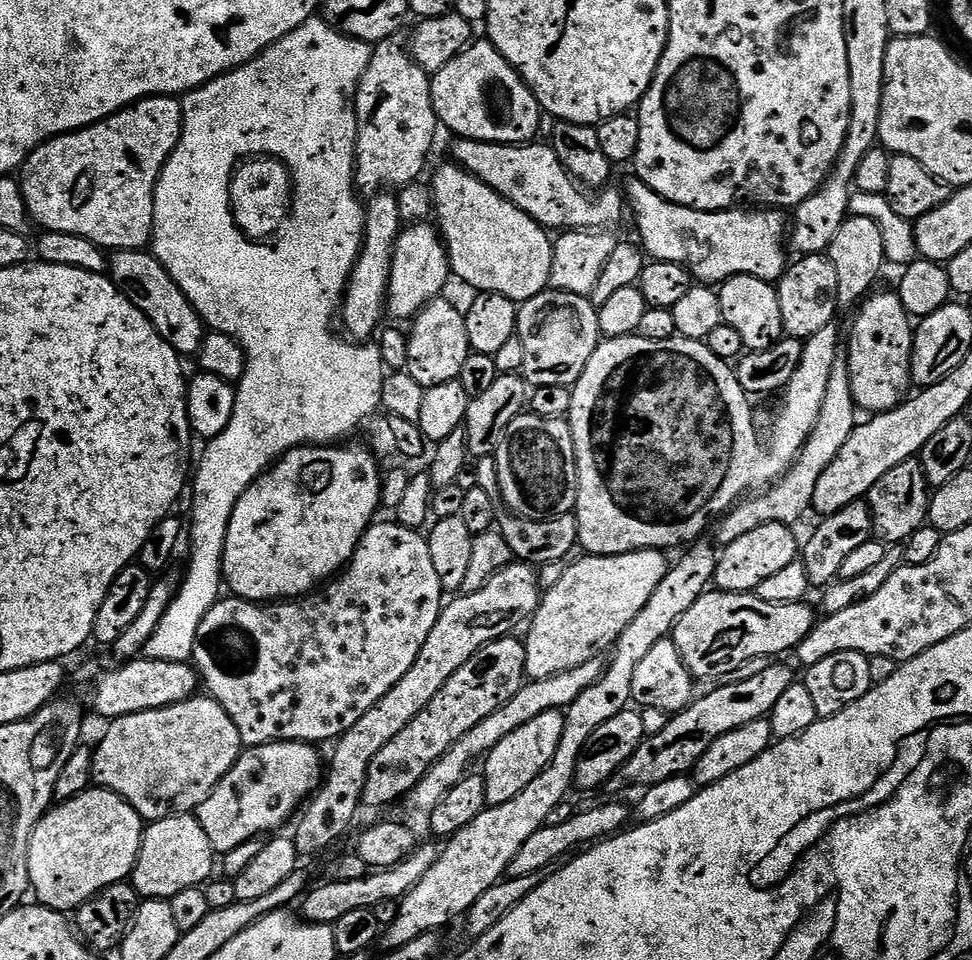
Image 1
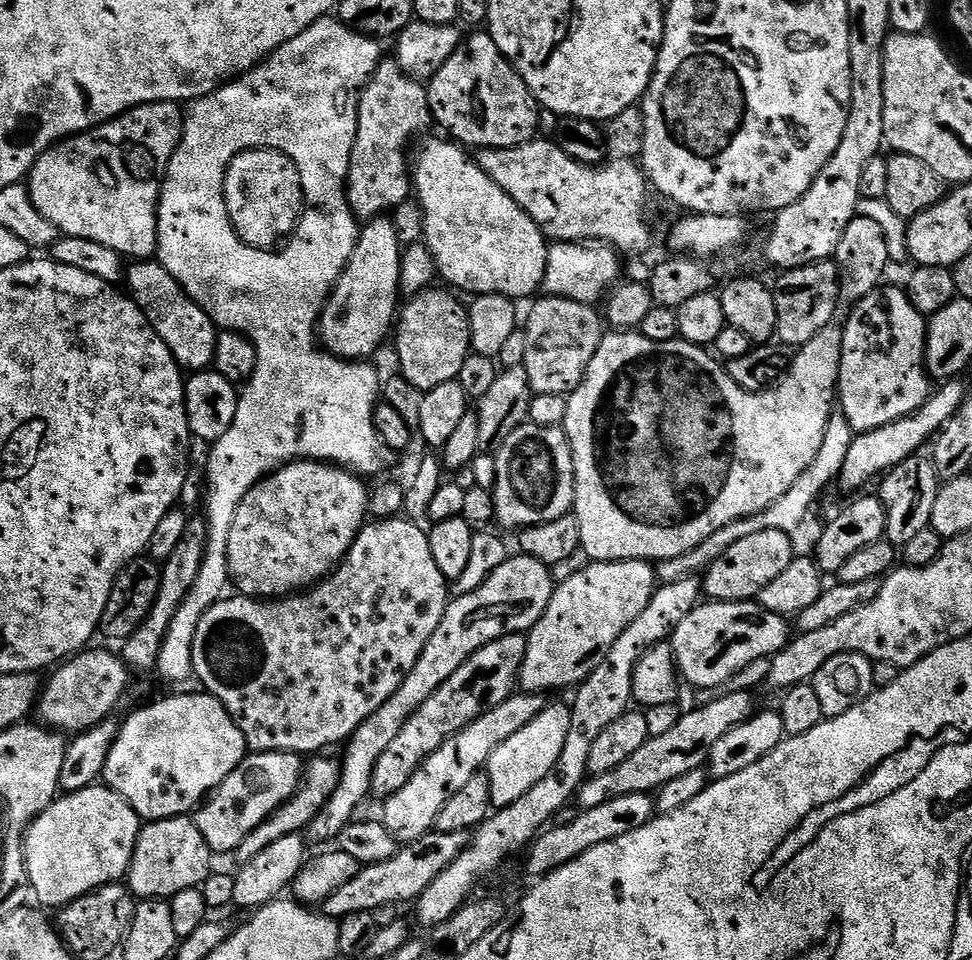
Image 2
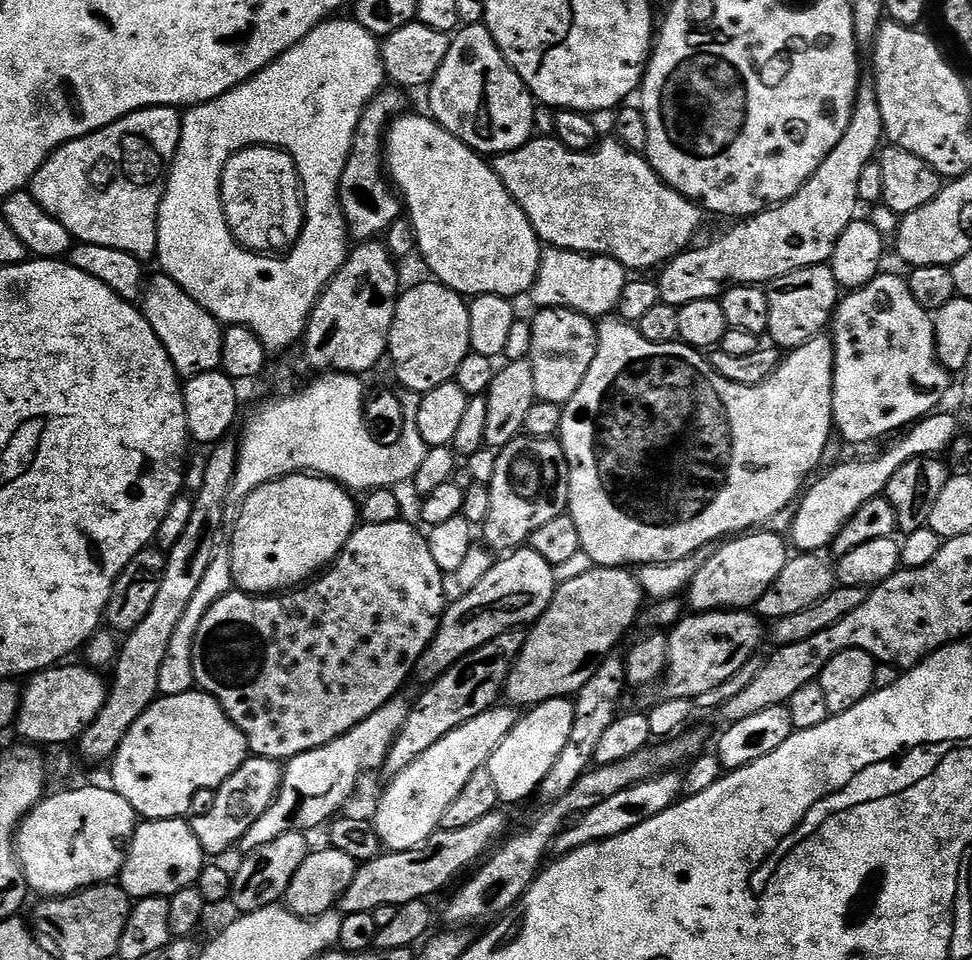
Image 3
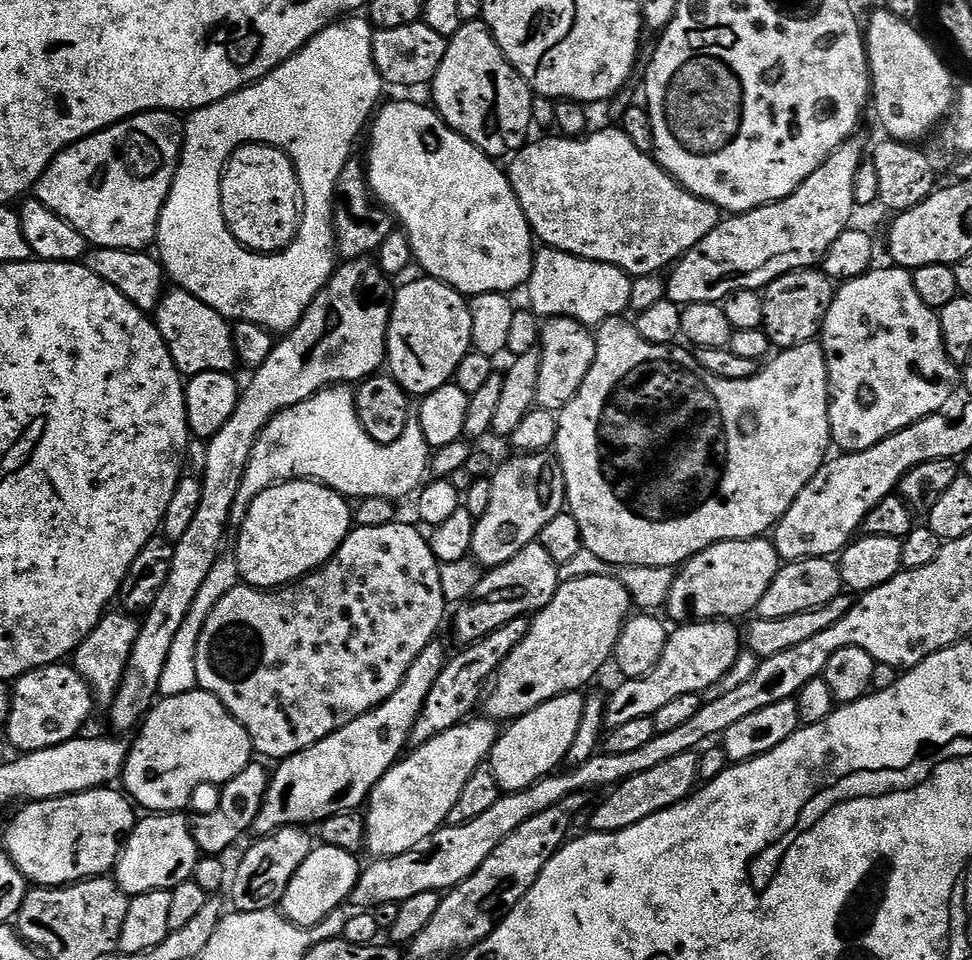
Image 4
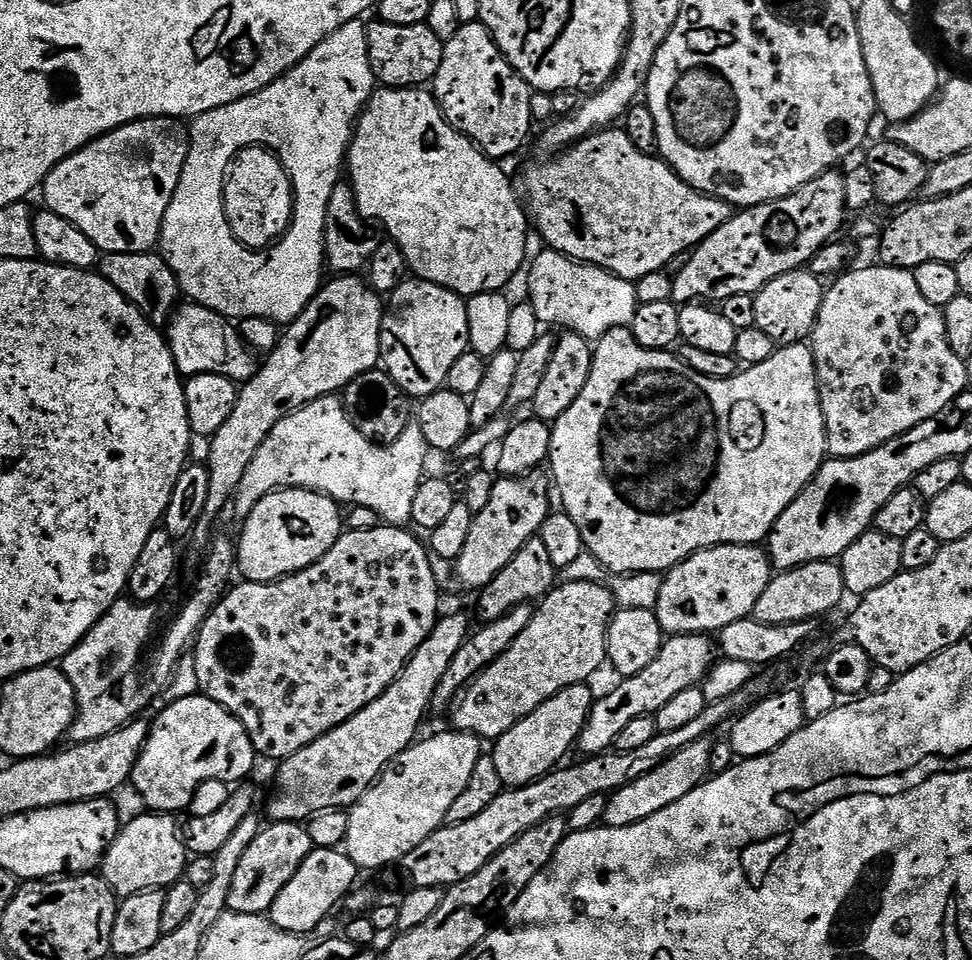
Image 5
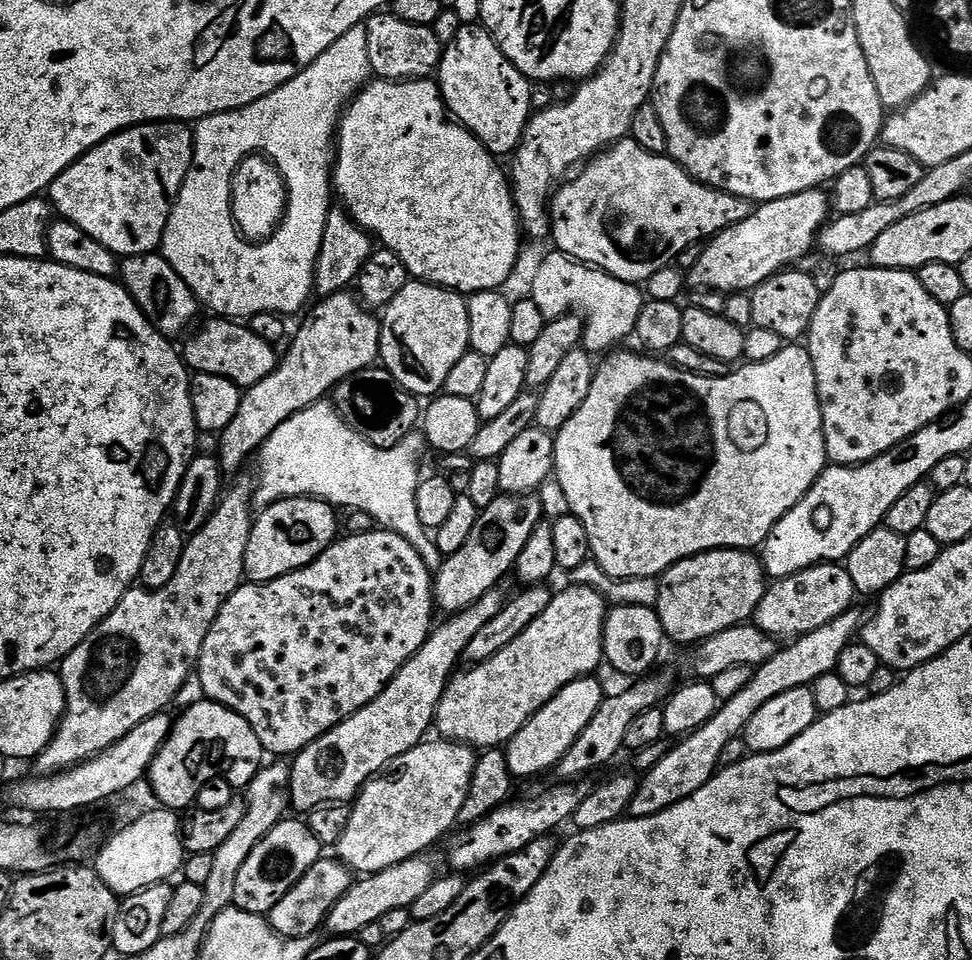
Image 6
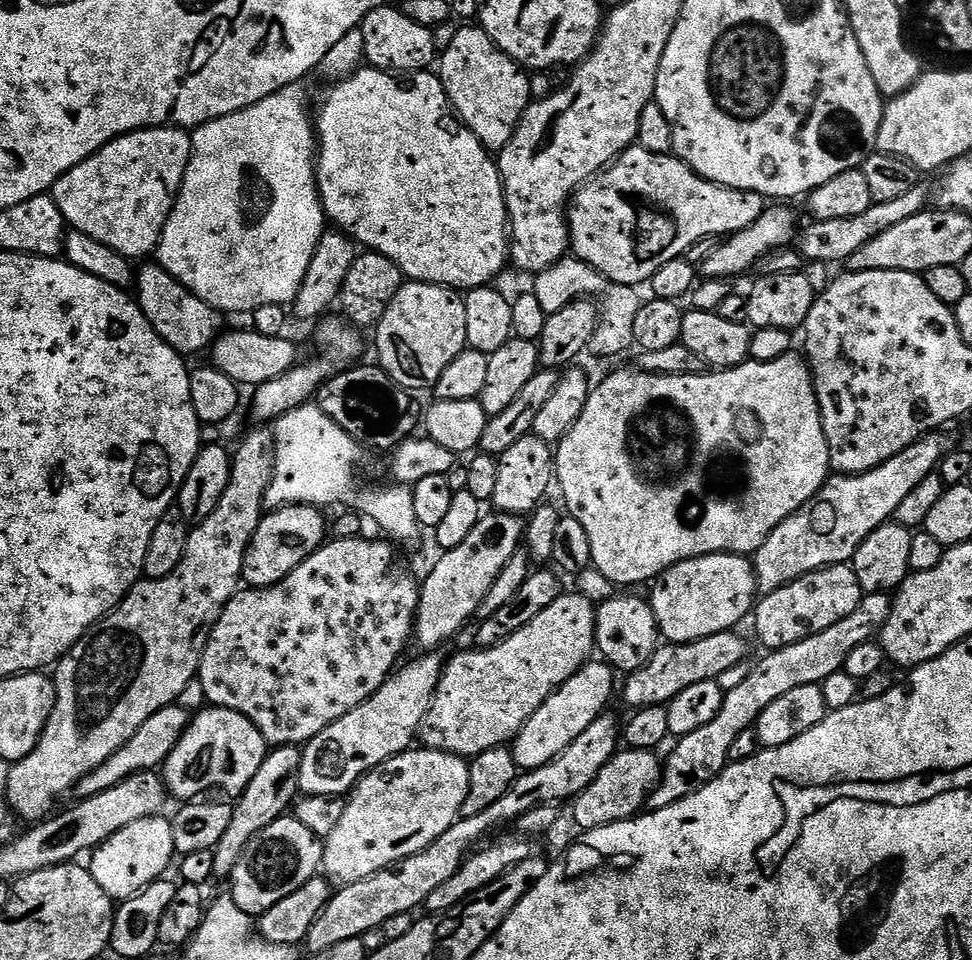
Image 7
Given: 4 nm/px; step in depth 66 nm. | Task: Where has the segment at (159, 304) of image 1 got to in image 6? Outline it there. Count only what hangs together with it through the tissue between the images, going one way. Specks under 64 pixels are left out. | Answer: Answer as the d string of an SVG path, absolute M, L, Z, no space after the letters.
M227 318L208 319L212 320L205 322L204 329L193 340L183 341L182 359L193 373L218 374L218 378L226 378L241 390L247 390L276 369L277 349L270 342L262 342L247 323Z

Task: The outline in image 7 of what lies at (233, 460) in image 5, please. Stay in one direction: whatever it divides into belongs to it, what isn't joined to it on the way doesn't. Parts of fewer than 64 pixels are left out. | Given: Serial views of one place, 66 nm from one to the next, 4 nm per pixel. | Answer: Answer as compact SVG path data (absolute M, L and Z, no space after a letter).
M324 318L315 325L316 328L316 348L320 351L320 360L316 360L313 364L301 363L295 368L291 368L286 374L282 374L278 378L274 378L270 382L259 385L255 389L256 392L252 396L252 412L256 416L261 416L261 421L264 422L275 422L280 419L280 417L285 416L290 410L295 408L303 408L315 397L316 393L319 392L320 387L331 378L331 376L336 376L340 372L347 372L349 368L353 367L354 362L360 355L364 352L364 340L362 337L361 329L345 322L343 319L340 320L328 320L332 318Z

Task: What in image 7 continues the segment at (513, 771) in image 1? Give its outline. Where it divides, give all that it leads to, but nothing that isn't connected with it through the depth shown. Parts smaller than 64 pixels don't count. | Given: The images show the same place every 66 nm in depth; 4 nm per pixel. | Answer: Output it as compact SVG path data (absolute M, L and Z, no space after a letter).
M589 662L574 673L557 692L546 698L544 705L524 724L524 729L511 741L512 757L516 759L516 767L520 770L537 768L562 754L590 722L605 715L608 699L612 696L613 669L603 662Z

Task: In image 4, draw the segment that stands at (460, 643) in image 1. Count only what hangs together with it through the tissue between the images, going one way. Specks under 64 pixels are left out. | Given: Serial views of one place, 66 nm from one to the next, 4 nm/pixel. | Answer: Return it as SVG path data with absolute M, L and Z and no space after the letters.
M538 542L526 545L521 552L514 554L514 558L510 558L510 562L485 571L473 592L455 605L456 613L453 616L451 613L450 624L452 620L452 628L461 640L459 643L464 646L477 644L482 638L494 634L494 630L506 626L506 622L540 612L554 598L561 583L559 567L554 558L546 554L544 547Z

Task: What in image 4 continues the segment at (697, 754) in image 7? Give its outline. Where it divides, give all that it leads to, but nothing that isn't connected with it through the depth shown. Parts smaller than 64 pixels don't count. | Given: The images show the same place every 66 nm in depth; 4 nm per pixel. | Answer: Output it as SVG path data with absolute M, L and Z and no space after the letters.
M695 751L678 754L678 758L669 758L662 766L654 766L654 770L646 770L642 774L634 774L634 778L615 785L614 791L596 809L593 807L593 832L617 832L626 830L626 826L634 826L642 822L642 818L650 818L650 814L658 814L670 806L680 804L691 797L700 780L700 756Z

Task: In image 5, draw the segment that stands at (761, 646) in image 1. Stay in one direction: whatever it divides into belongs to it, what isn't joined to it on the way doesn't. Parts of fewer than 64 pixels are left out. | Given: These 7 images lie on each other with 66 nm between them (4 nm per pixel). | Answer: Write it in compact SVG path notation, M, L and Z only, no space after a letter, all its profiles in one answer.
M707 635L698 636L668 636L660 648L658 658L633 676L623 677L613 692L608 692L604 697L597 699L592 706L592 713L580 732L578 748L581 748L585 757L597 756L609 751L615 745L618 734L634 718L655 716L666 702L671 702L682 690L703 685L705 677L714 665L714 644Z

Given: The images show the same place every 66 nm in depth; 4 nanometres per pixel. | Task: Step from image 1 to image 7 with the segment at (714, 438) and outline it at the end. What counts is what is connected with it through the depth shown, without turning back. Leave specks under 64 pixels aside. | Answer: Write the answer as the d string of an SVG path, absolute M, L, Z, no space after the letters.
M789 354L765 364L745 362L737 368L725 368L695 376L659 376L656 372L643 370L612 372L600 385L597 383L593 387L588 395L586 410L582 410L582 418L578 418L578 422L574 422L571 430L555 445L554 480L558 488L560 484L564 504L568 507L565 508L567 515L582 522L582 530L586 530L586 538L590 538L593 565L599 572L606 574L612 584L647 585L670 566L695 556L715 552L754 554L786 517L793 516L802 505L810 502L810 498L816 496L816 492L829 478L832 463L820 407L816 401L816 388L812 385L812 370L797 356Z

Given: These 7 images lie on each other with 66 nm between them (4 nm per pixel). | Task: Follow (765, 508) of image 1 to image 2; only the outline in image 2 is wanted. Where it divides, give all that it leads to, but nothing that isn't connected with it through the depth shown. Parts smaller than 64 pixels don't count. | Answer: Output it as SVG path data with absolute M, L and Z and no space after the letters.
M833 414L828 420L826 434L822 438L822 448L818 450L818 456L814 458L814 462L810 462L810 466L806 466L806 470L802 470L798 482L794 482L794 486L790 486L790 490L786 490L786 494L782 494L782 498L775 500L770 507L762 510L756 516L743 516L741 520L735 520L728 526L722 526L722 530L710 534L710 538L706 538L706 542L702 542L694 550L682 554L678 558L659 561L655 565L657 581L661 585L673 584L688 576L703 573L715 560L722 558L722 554L726 554L726 550L730 550L730 546L734 546L734 542L742 542L742 538L750 538L750 534L758 534L761 530L782 530L789 534L796 534L796 531L803 526L804 519L811 514L816 499L827 490L828 483L831 480L833 483L839 477L842 466L846 462L846 454L850 454L853 439L854 433L850 422L846 422L843 414Z

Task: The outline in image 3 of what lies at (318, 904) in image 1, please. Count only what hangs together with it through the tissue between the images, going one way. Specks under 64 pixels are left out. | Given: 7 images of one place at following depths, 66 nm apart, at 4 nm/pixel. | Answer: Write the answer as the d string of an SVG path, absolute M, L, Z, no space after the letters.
M503 811L486 814L486 818L481 818L462 830L438 830L417 848L401 852L385 851L372 860L363 861L356 869L354 882L350 882L350 886L342 894L339 911L344 916L359 912L372 913L378 906L399 908L406 902L432 898L435 892L442 891L455 876L463 877L489 851L488 846L508 826L508 816Z

